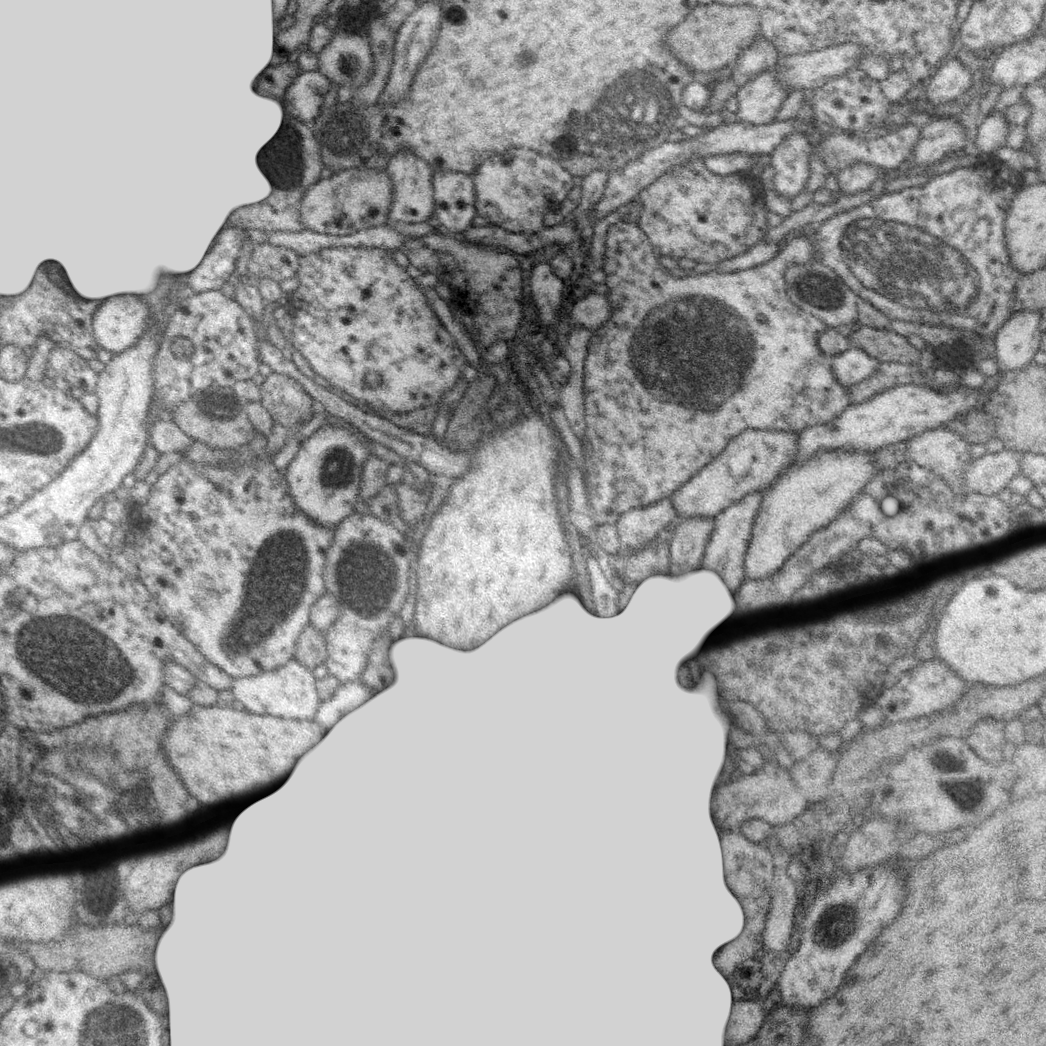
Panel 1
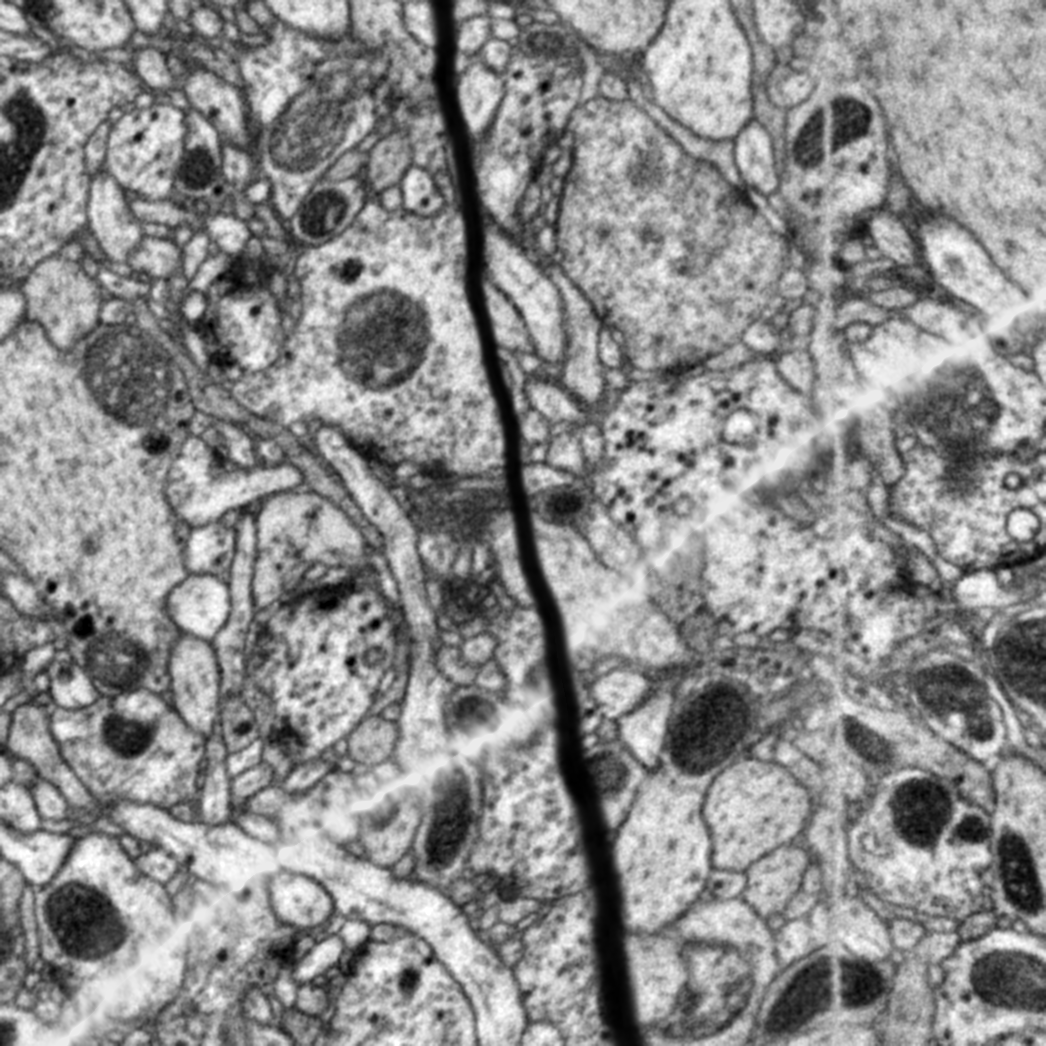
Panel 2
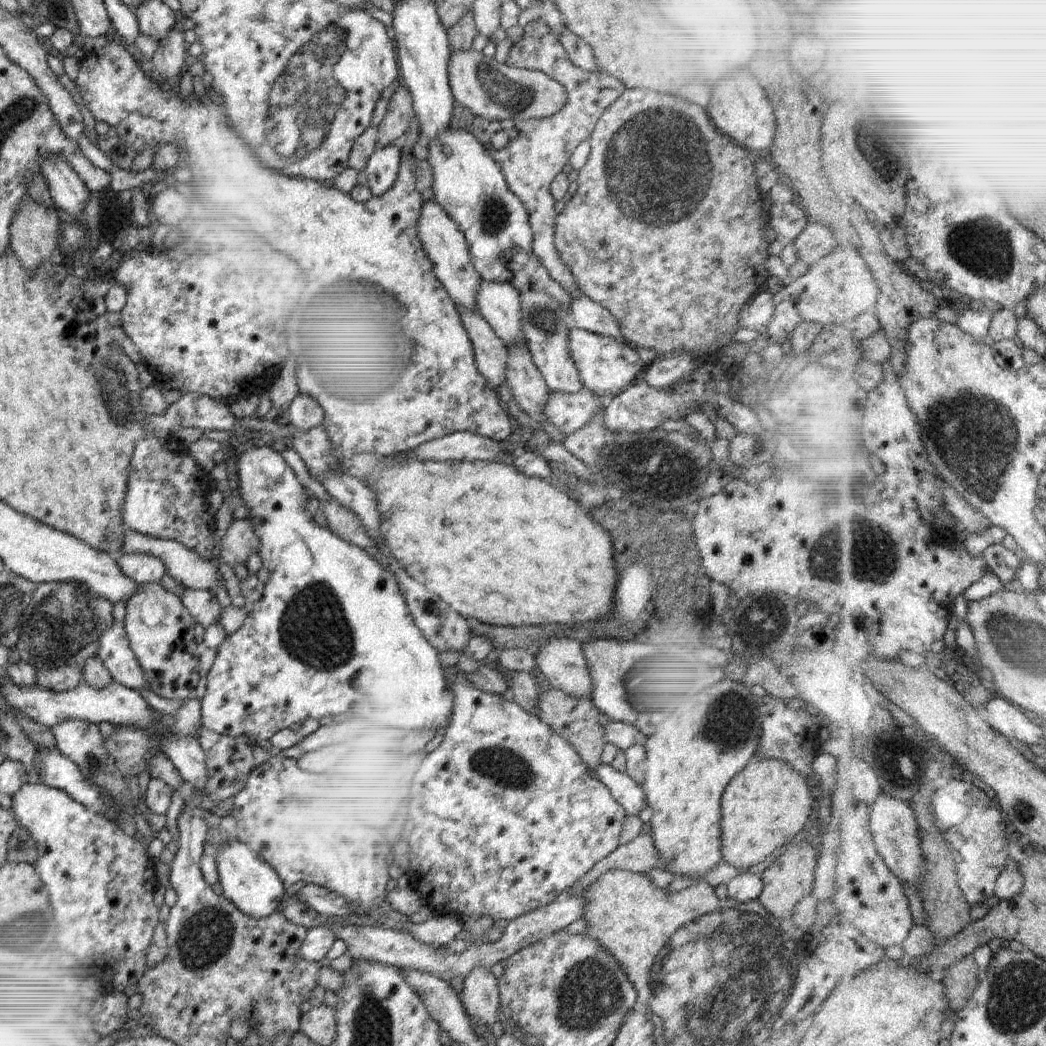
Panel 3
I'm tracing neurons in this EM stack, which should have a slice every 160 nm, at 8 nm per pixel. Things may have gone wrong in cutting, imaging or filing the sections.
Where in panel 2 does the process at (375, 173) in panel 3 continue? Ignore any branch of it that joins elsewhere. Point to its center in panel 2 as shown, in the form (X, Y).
(420, 194)

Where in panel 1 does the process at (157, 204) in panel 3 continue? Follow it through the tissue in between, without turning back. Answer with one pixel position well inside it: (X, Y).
(790, 162)

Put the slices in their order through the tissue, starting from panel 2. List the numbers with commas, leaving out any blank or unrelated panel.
2, 1, 3

